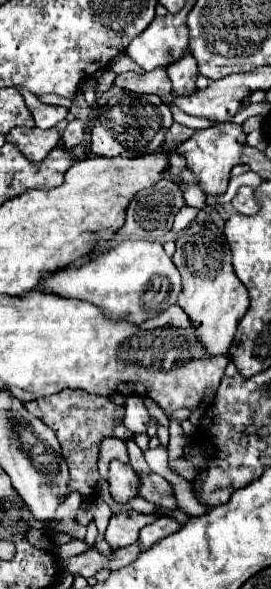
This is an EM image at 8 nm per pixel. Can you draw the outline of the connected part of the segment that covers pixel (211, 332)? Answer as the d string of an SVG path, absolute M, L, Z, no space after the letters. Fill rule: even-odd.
M193 223L177 237L177 251L173 263L181 273L183 289L177 305L189 315L197 329L197 337L209 355L223 355L229 351L239 319L249 307L249 291L237 279L231 265L231 249L225 233L215 223Z

